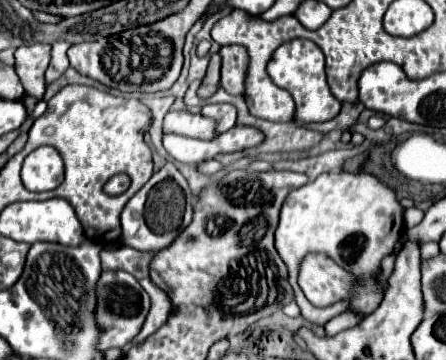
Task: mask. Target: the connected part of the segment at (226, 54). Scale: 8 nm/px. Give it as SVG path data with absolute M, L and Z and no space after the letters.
M226 45L220 48L221 87L231 95L243 95L245 71L249 63L247 50L240 45Z

